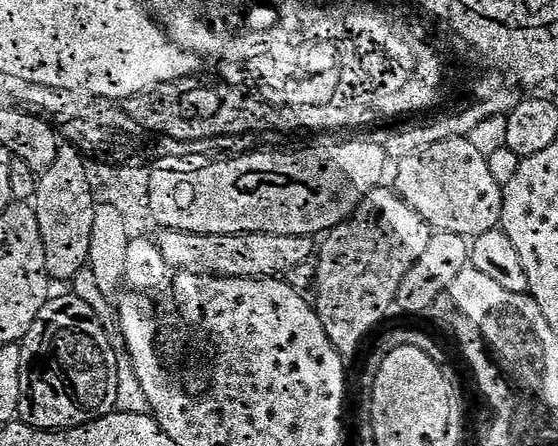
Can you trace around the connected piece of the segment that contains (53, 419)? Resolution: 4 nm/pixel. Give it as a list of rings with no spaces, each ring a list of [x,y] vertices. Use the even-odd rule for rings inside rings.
[[[51,297],[21,343],[22,379],[18,405],[21,421],[37,430],[71,430],[115,413],[118,386],[114,383],[114,366],[110,363],[114,350],[110,347],[110,338],[102,323],[99,311],[93,305],[90,307],[84,299]]]

